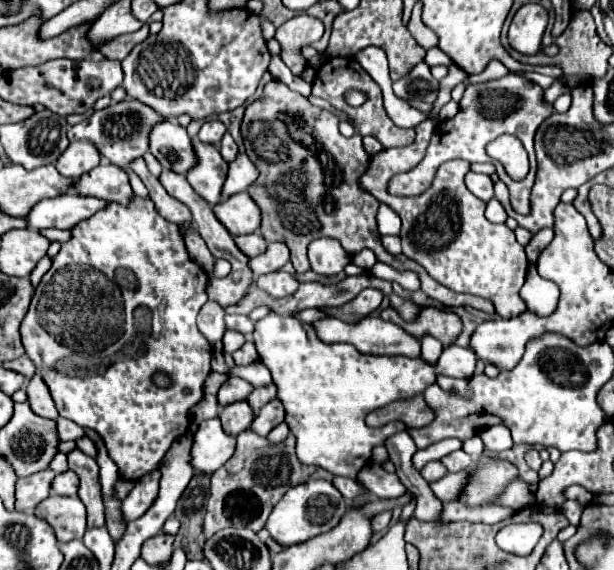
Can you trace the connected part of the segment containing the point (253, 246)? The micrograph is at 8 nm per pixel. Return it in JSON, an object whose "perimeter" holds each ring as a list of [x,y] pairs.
{"perimeter":[[[259,233],[239,235],[239,237],[233,237],[233,241],[237,243],[239,251],[241,251],[241,253],[245,253],[249,259],[251,259],[251,257],[261,255],[261,253],[265,251],[265,247],[267,247],[267,243],[261,239],[261,235],[259,235]]]}

